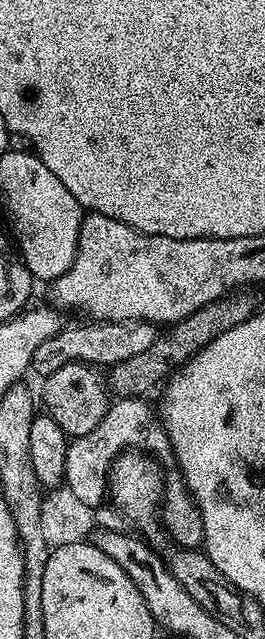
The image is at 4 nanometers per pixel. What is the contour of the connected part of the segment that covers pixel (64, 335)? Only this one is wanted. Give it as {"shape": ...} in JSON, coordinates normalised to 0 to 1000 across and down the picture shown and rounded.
{"shape":[[[411,501],[411,502],[332,502],[306,504],[298,510],[242,512],[170,535],[155,535],[121,557],[113,574],[121,581],[147,585],[143,590],[166,592],[189,588],[208,579],[268,568],[321,568],[340,573],[423,573],[453,565],[475,565],[479,560],[506,559],[509,554],[532,554],[570,541],[570,535],[592,531],[600,520],[589,509],[551,501]]]}

